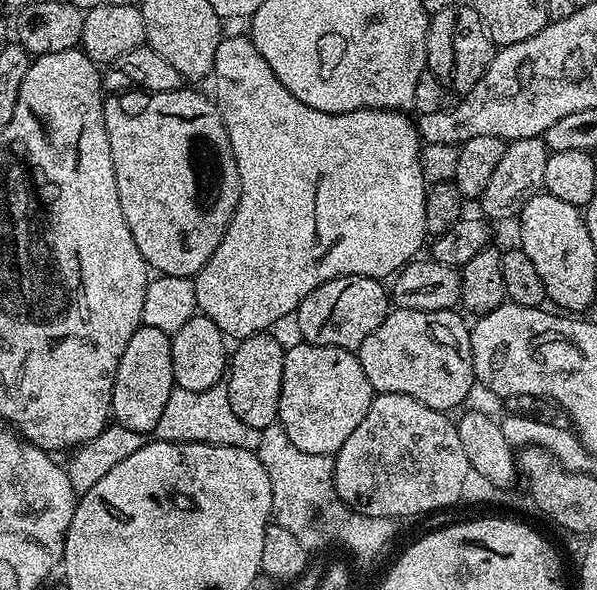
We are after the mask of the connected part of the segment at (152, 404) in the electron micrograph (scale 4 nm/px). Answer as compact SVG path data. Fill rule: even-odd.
M149 324L139 326L132 340L128 340L128 348L124 348L124 356L120 356L120 364L116 368L110 401L113 421L118 421L121 429L150 436L156 424L160 424L164 404L168 404L168 396L176 389L170 340L169 333L160 332L160 328L152 328Z

